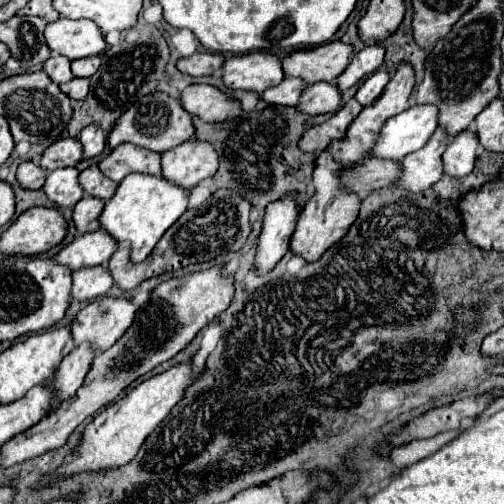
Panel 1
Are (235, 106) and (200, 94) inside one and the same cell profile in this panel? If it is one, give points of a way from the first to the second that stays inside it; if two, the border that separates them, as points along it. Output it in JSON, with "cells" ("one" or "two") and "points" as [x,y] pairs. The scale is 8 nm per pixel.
{"cells":"one","points":[[215,100]]}

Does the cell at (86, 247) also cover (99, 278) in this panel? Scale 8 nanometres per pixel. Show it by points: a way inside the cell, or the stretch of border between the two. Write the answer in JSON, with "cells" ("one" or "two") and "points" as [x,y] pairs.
{"cells":"two","points":[[73,271],[82,268],[90,268],[92,266],[97,265],[107,266]]}

